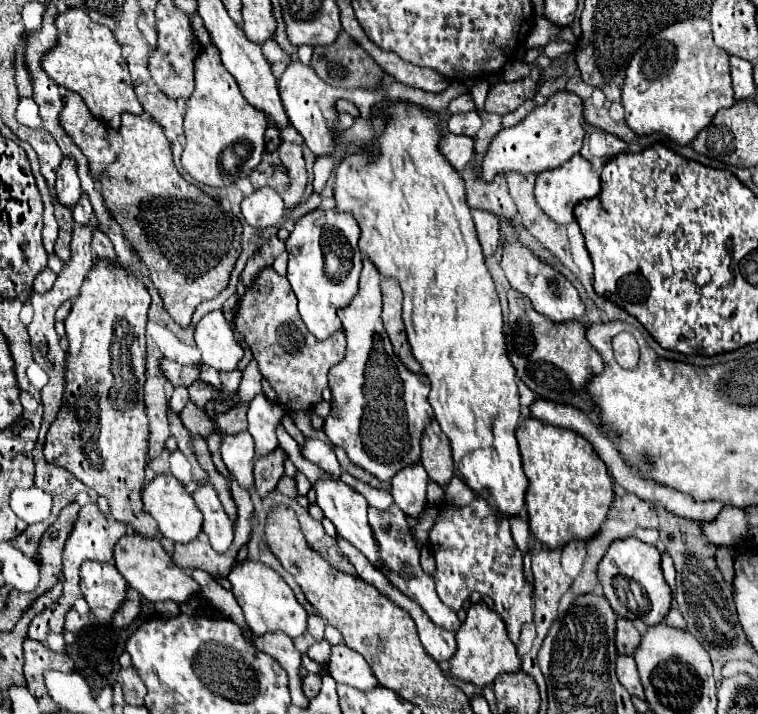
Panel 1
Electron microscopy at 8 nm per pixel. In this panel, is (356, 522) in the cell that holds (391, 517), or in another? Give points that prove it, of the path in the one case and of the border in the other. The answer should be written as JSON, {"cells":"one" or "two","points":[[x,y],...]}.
{"cells":"two","points":[[369,507],[367,511],[367,517],[369,518],[369,523],[372,527],[374,538],[378,541],[383,567],[387,570],[388,577]]}

